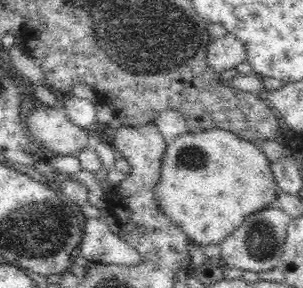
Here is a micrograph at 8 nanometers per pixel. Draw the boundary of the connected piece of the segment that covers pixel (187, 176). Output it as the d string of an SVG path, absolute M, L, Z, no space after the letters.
M212 128L199 132L183 133L169 140L165 146L165 156L161 158L161 180L153 190L159 208L180 228L190 241L199 246L217 246L241 224L245 216L259 212L276 203L277 181L273 179L272 164L266 154L253 141L241 138L222 128Z

